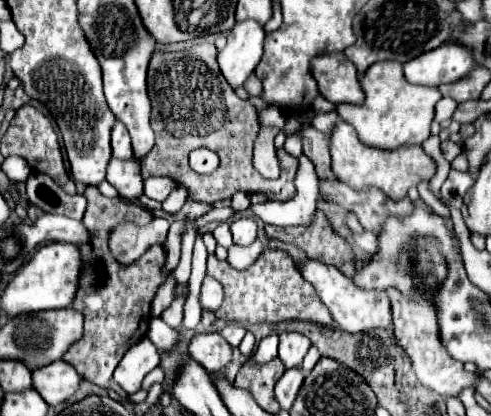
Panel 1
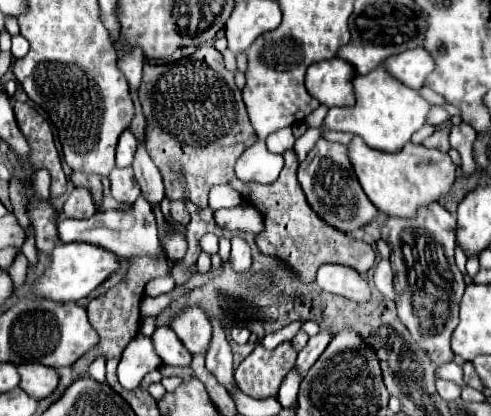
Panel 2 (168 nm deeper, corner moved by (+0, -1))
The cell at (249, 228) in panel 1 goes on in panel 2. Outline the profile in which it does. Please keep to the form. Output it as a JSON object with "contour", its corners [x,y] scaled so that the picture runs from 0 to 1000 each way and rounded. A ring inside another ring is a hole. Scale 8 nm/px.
{"contour":[[[475,567],[470,572],[470,615],[466,615],[466,635],[479,654],[495,659],[511,644],[511,596],[507,587],[495,577],[495,567]]]}

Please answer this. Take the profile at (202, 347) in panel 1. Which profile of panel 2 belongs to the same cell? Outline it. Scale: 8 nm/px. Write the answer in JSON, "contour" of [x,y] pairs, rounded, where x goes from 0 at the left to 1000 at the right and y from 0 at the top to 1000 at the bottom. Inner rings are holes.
{"contour":[[[377,736],[348,764],[348,788],[385,846],[418,851],[430,817],[430,779],[405,736]]]}

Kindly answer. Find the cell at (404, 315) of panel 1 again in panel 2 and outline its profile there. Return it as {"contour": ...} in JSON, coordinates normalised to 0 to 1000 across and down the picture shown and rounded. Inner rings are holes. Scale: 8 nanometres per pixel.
{"contour":[[[894,486],[853,505],[849,524],[792,524],[776,548],[780,577],[796,591],[796,644],[800,644],[800,683],[809,697],[809,755],[817,774],[837,798],[841,817],[874,851],[882,880],[914,870],[923,861],[919,846],[919,803],[935,774],[935,721],[947,697],[943,659],[927,639],[927,514],[910,510]]]}

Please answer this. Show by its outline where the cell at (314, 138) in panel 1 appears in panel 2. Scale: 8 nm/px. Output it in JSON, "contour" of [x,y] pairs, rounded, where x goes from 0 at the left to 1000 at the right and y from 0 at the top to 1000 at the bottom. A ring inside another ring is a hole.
{"contour":[[[654,332],[654,341],[646,341],[642,356],[625,370],[621,389],[609,394],[609,442],[637,510],[662,538],[695,553],[699,563],[719,563],[723,553],[735,553],[739,543],[756,538],[772,514],[772,505],[735,457],[735,442],[727,438],[727,423],[719,418],[719,399],[707,375],[707,351],[699,346],[678,346]]]}

